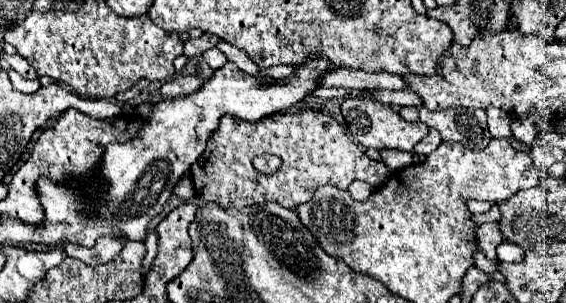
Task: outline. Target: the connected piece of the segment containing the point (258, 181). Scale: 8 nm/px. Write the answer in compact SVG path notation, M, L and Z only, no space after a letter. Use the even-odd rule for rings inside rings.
M302 107L274 113L258 123L246 123L224 115L220 127L208 139L208 147L198 165L200 169L194 169L194 165L190 169L198 199L236 209L272 201L296 211L296 207L312 199L314 191L322 185L348 189L352 181L360 179L372 187L380 187L390 175L390 169L384 163L372 161L348 139L342 125L332 115ZM266 153L274 153L282 159L282 167L274 175L262 175L252 167L252 159Z

